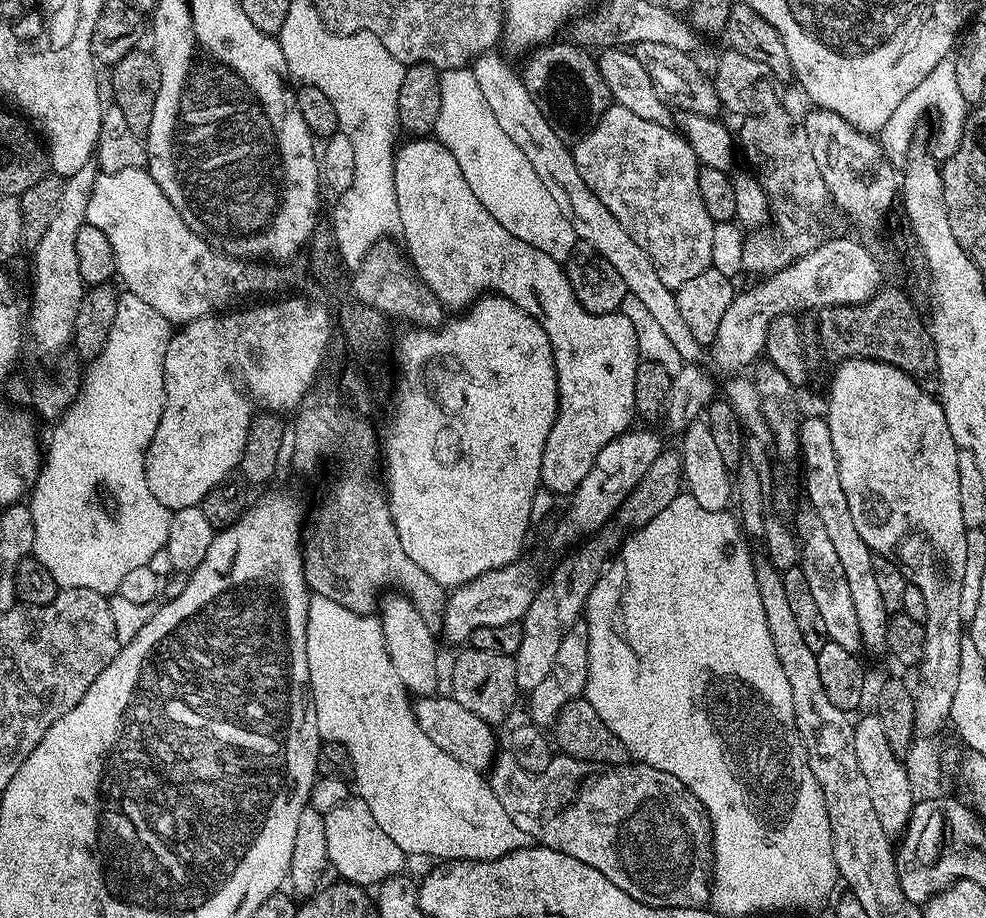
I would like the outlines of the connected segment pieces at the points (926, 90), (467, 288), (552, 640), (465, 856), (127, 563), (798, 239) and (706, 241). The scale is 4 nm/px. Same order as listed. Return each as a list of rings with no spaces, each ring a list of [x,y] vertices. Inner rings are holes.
[[[952,58],[938,62],[938,66],[934,66],[934,70],[930,70],[930,74],[926,74],[926,78],[922,78],[922,82],[918,82],[918,86],[914,86],[914,90],[910,90],[906,98],[902,98],[894,114],[890,114],[890,120],[886,122],[886,126],[880,129],[878,133],[880,147],[883,148],[884,155],[893,166],[903,165],[909,159],[913,151],[911,150],[912,139],[916,136],[916,127],[927,112],[936,112],[937,118],[940,119],[942,139],[949,142],[955,141],[964,131],[964,121],[970,106],[962,98],[962,90],[958,90],[958,78],[954,78],[955,65],[955,59]]]
[[[408,138],[405,141],[405,144],[403,141],[397,147],[396,157],[394,158],[394,194],[398,200],[398,218],[400,219],[398,232],[399,235],[404,235],[404,240],[402,239],[403,251],[406,253],[416,275],[419,276],[422,282],[426,282],[426,286],[430,286],[430,290],[434,290],[438,302],[444,305],[445,309],[463,310],[473,300],[485,294],[499,294],[510,302],[514,302],[523,312],[533,316],[544,327],[550,338],[550,346],[556,363],[556,385],[560,391],[560,406],[556,410],[554,426],[550,430],[550,438],[546,438],[546,446],[542,450],[540,482],[543,487],[548,488],[549,491],[555,494],[561,494],[561,492],[571,494],[578,486],[578,482],[582,482],[582,478],[586,478],[590,466],[594,466],[594,458],[598,458],[598,450],[602,450],[602,446],[606,446],[606,442],[610,442],[618,434],[627,432],[633,427],[632,408],[637,407],[634,398],[634,374],[638,363],[634,326],[630,322],[630,318],[626,318],[619,311],[610,314],[587,312],[576,301],[576,295],[570,286],[568,275],[565,274],[561,261],[555,260],[550,254],[546,254],[542,250],[538,250],[538,246],[530,246],[530,242],[522,242],[522,238],[514,238],[514,234],[510,234],[510,230],[506,230],[506,226],[502,226],[502,222],[498,222],[498,218],[494,218],[494,214],[490,214],[490,210],[486,210],[482,206],[482,202],[478,202],[478,198],[474,198],[470,186],[466,186],[466,178],[462,175],[462,169],[458,167],[458,158],[454,158],[454,154],[450,154],[450,150],[446,150],[444,144],[435,138]]]
[[[596,540],[593,544],[586,545],[581,552],[566,557],[541,583],[534,602],[530,602],[530,610],[526,610],[520,624],[522,644],[518,646],[514,659],[516,686],[521,693],[531,694],[540,683],[546,682],[550,670],[554,670],[554,658],[558,658],[558,646],[562,646],[564,635],[572,631],[579,621],[576,619],[579,616],[581,619],[588,603],[590,590],[600,577],[602,565],[605,563],[603,552],[603,542]]]
[[[315,594],[309,595],[308,613],[306,614],[306,662],[308,663],[308,687],[310,689],[310,703],[316,712],[318,722],[318,734],[321,741],[332,744],[341,744],[348,751],[348,760],[352,763],[352,776],[354,788],[358,791],[359,799],[370,806],[370,814],[374,814],[374,822],[382,826],[382,834],[387,834],[395,844],[400,847],[409,857],[412,856],[433,856],[433,861],[443,862],[446,860],[497,860],[503,856],[509,856],[514,850],[529,847],[530,837],[518,826],[514,826],[510,814],[494,798],[492,787],[488,785],[487,779],[477,769],[458,762],[446,750],[434,746],[426,734],[422,734],[422,726],[418,726],[413,701],[410,693],[398,678],[394,670],[394,662],[390,662],[390,654],[386,654],[384,635],[379,619],[375,615],[346,610],[346,606],[338,606],[338,602],[330,602],[330,598],[322,598]]]
[[[131,294],[121,295],[118,302],[118,314],[114,318],[114,326],[110,326],[110,338],[106,338],[106,346],[102,346],[102,354],[98,354],[96,359],[87,365],[88,373],[83,373],[76,400],[55,421],[56,429],[52,432],[52,441],[46,444],[46,457],[43,459],[40,475],[37,476],[35,484],[30,489],[30,499],[27,501],[27,505],[34,518],[34,546],[31,555],[35,556],[38,562],[42,562],[42,566],[46,566],[46,570],[50,570],[57,589],[94,590],[98,594],[110,597],[119,593],[122,578],[130,570],[151,565],[154,561],[152,559],[159,552],[161,555],[168,547],[173,509],[162,506],[162,502],[158,502],[158,498],[154,498],[154,494],[150,490],[150,482],[146,482],[146,454],[150,442],[154,438],[154,430],[158,430],[158,422],[162,418],[164,409],[164,359],[166,358],[166,346],[170,342],[173,331],[174,325],[166,318],[162,318],[162,314],[158,314],[158,310],[154,310],[154,306],[146,306],[146,302],[142,302],[142,298]],[[100,487],[104,487],[108,491],[109,498],[116,503],[116,509],[113,510],[112,516],[106,509],[100,508],[99,502],[96,501],[96,491]]]
[[[768,108],[751,116],[741,126],[740,136],[744,139],[744,152],[749,162],[760,167],[760,187],[772,203],[770,216],[776,219],[780,240],[772,236],[745,235],[741,266],[745,273],[771,274],[781,272],[825,239],[824,211],[830,208],[830,197],[826,182],[822,182],[822,170],[818,170],[818,162],[814,162],[803,123],[784,108]]]
[[[612,102],[575,144],[571,154],[582,182],[622,222],[626,234],[650,254],[658,278],[668,288],[680,288],[694,274],[712,267],[715,223],[698,194],[696,155],[679,131],[638,118]]]

